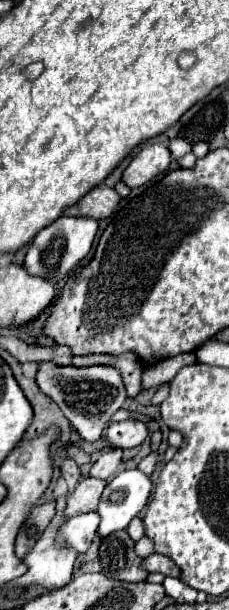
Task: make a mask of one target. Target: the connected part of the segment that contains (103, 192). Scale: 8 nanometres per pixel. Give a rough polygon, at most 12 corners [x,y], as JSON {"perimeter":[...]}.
{"perimeter":[[106,184],[90,190],[64,214],[102,220],[120,194]]}

